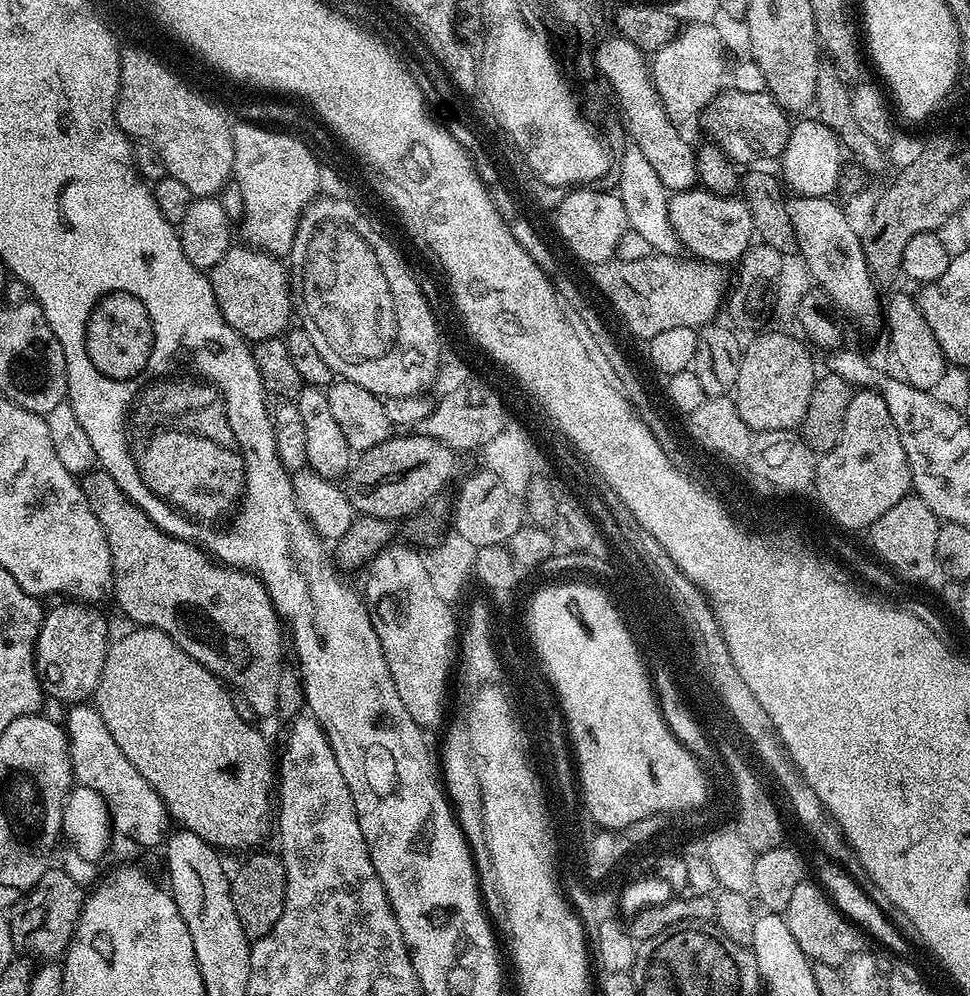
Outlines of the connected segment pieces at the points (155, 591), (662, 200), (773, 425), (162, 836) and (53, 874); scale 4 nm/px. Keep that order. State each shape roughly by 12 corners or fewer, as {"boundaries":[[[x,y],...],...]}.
{"boundaries":[[[82,476],[133,625],[256,718],[277,715],[280,615],[255,572]],[[634,146],[619,157],[628,227],[661,256],[682,245],[669,190]],[[768,332],[734,389],[753,433],[799,429],[818,379],[805,341]],[[93,705],[68,712],[73,779],[117,835],[163,845],[170,817]],[[56,866],[8,910],[13,943],[59,957],[85,888]]]}

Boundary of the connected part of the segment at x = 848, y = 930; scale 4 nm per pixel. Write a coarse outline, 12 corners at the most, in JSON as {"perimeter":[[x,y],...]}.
{"perimeter":[[802,882],[782,913],[809,960],[840,968],[865,933],[819,884]]}

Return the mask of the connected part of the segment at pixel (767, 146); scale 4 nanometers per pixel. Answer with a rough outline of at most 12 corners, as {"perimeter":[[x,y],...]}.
{"perimeter":[[721,91],[702,113],[737,165],[775,161],[793,121],[768,91]]}

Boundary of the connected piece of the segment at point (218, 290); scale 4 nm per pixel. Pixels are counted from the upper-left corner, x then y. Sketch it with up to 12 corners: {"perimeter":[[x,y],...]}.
{"perimeter":[[229,248],[210,269],[216,305],[245,340],[294,316],[289,269]]}

